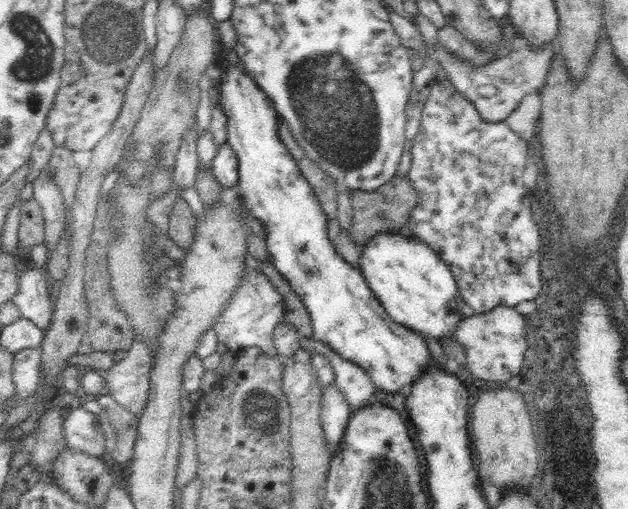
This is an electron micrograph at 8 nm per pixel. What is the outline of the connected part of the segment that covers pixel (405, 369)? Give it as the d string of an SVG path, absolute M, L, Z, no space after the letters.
M229 66L224 70L220 94L212 101L210 131L215 146L226 142L238 160L238 186L248 212L260 220L267 232L267 249L271 263L289 282L293 291L303 299L312 322L312 337L334 350L341 358L361 366L381 392L405 392L410 384L427 372L432 356L421 334L395 322L369 289L363 274L356 266L349 266L335 250L328 236L328 216L317 200L311 185L299 171L298 161L287 150L278 134L279 116L273 101L241 68Z

